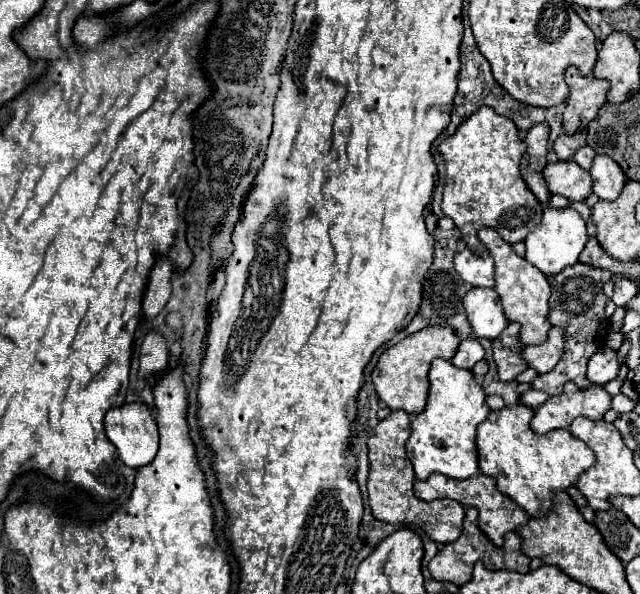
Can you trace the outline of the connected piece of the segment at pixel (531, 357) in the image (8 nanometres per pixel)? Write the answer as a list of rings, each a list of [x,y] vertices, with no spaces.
[[[551,328],[549,338],[541,346],[525,346],[523,358],[531,368],[535,368],[539,374],[545,374],[557,366],[565,352],[565,336],[563,328]]]

